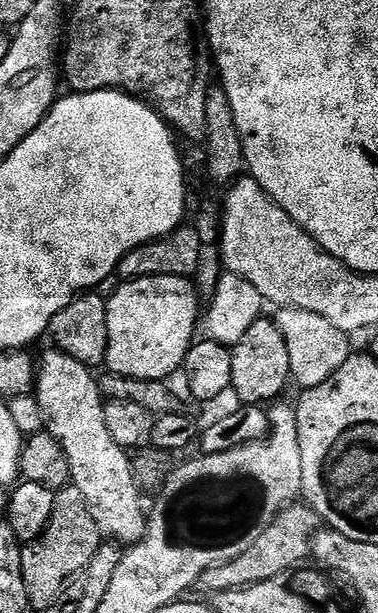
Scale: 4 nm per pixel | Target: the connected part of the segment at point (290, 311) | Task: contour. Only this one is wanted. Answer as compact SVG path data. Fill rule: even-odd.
M282 306L275 320L288 343L288 355L291 356L291 375L301 385L300 388L313 388L326 382L352 356L350 336L335 327L329 320L302 308Z

